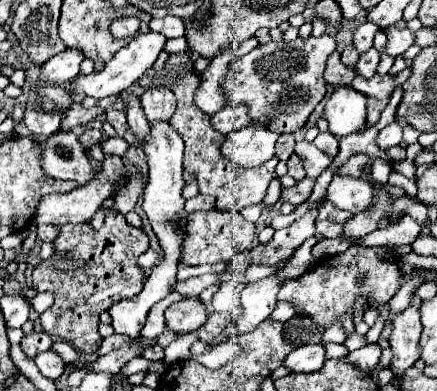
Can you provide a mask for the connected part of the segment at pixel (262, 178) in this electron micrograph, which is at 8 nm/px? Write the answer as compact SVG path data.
M187 69L183 75L179 75L179 79L173 85L173 93L177 97L177 111L171 117L171 125L177 129L177 133L183 137L185 141L185 157L183 157L183 179L187 183L197 181L199 191L203 195L213 195L219 203L219 207L227 209L227 211L241 211L243 207L261 203L267 187L271 183L271 179L277 177L275 167L277 167L277 157L273 157L271 161L255 167L255 169L235 169L235 165L231 165L231 161L223 161L223 155L219 153L219 145L225 141L225 135L215 133L211 129L209 117L199 111L193 103L195 91L199 87L201 77L193 73L193 69Z

